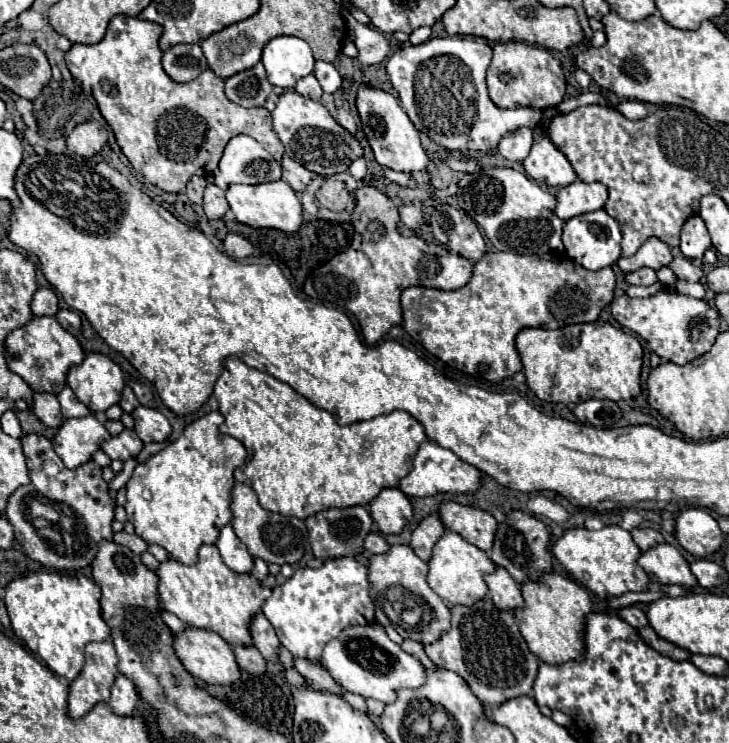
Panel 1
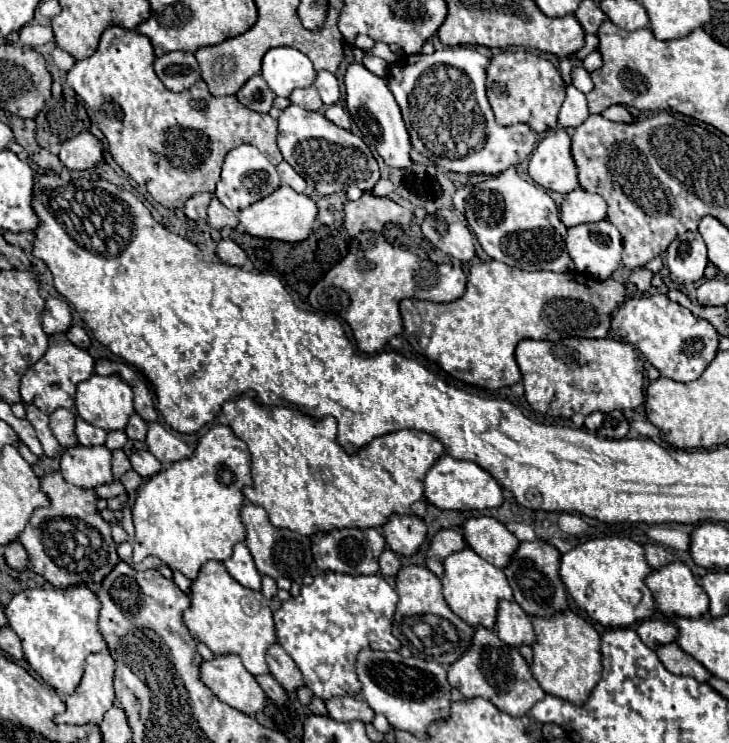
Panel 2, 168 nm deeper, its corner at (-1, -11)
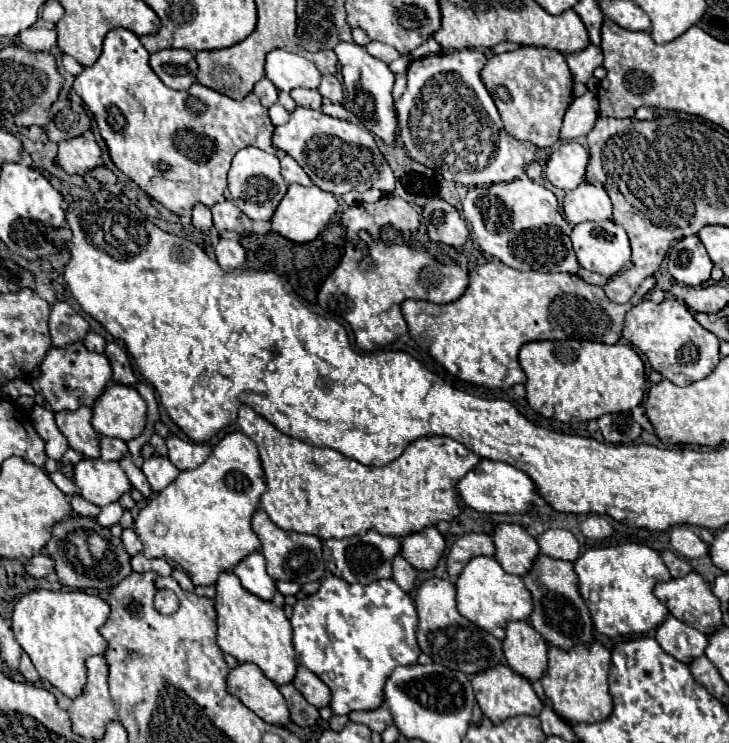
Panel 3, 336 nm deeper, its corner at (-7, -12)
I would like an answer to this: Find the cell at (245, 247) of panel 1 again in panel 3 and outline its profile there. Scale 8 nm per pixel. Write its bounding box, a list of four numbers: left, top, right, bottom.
[217,238,245,270]

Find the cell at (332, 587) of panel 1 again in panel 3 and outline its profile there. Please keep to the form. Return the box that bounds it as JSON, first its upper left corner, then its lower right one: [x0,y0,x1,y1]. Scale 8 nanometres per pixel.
[291,576,419,714]

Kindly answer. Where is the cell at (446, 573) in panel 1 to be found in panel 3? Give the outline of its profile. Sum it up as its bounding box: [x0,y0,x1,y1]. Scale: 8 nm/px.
[457,556,533,640]

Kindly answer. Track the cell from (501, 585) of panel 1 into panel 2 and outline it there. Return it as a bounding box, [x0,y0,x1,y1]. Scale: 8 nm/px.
[495,601,535,647]

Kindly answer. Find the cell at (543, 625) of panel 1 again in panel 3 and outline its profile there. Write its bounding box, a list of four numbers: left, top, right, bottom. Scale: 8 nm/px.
[541,642,613,722]

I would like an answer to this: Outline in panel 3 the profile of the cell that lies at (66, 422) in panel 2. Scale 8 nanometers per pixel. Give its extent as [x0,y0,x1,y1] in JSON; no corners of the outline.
[55,408,99,456]

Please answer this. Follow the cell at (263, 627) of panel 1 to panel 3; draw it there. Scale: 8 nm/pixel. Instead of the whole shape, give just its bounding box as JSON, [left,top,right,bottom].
[293,666,329,708]

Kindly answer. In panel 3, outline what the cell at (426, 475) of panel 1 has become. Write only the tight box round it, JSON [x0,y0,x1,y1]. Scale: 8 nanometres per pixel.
[457,460,537,514]

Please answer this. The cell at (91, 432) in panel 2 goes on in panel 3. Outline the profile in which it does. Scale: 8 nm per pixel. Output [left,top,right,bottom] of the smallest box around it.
[99,436,127,460]

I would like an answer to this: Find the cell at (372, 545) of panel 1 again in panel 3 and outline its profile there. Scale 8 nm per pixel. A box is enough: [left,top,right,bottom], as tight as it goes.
[393,556,415,592]

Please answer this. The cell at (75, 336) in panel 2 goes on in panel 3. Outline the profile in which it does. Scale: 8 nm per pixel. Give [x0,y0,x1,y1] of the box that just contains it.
[83,332,105,354]

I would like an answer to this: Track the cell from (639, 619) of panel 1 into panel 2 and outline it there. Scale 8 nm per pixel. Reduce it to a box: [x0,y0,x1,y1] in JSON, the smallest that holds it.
[637,619,679,649]

